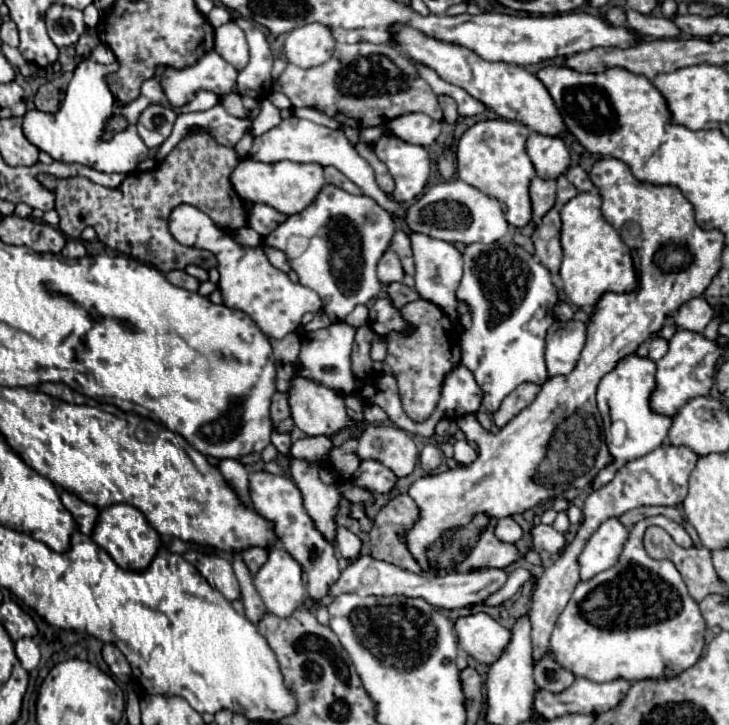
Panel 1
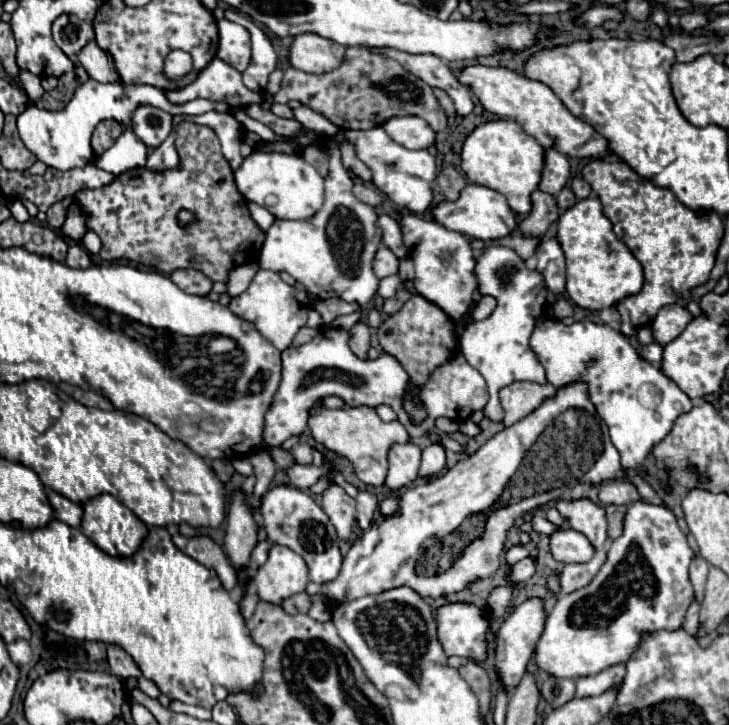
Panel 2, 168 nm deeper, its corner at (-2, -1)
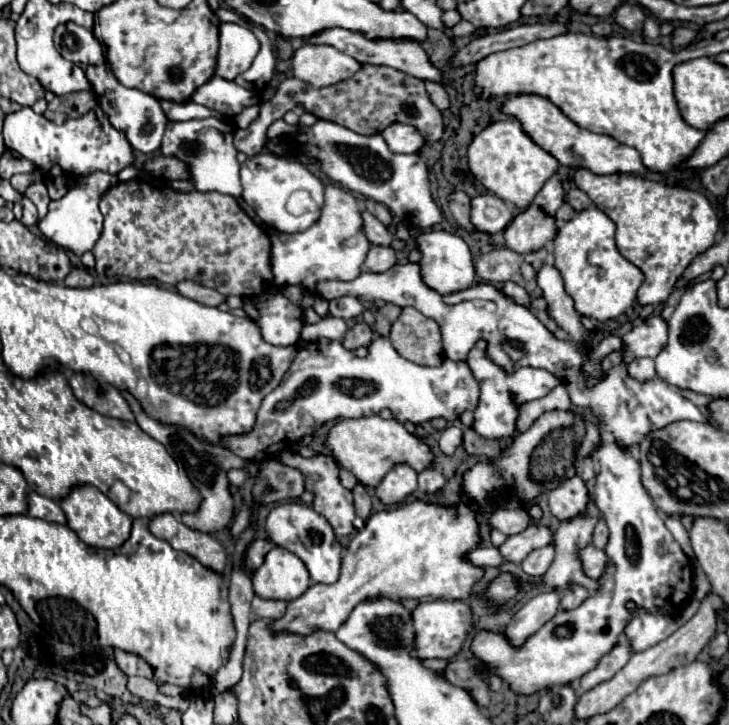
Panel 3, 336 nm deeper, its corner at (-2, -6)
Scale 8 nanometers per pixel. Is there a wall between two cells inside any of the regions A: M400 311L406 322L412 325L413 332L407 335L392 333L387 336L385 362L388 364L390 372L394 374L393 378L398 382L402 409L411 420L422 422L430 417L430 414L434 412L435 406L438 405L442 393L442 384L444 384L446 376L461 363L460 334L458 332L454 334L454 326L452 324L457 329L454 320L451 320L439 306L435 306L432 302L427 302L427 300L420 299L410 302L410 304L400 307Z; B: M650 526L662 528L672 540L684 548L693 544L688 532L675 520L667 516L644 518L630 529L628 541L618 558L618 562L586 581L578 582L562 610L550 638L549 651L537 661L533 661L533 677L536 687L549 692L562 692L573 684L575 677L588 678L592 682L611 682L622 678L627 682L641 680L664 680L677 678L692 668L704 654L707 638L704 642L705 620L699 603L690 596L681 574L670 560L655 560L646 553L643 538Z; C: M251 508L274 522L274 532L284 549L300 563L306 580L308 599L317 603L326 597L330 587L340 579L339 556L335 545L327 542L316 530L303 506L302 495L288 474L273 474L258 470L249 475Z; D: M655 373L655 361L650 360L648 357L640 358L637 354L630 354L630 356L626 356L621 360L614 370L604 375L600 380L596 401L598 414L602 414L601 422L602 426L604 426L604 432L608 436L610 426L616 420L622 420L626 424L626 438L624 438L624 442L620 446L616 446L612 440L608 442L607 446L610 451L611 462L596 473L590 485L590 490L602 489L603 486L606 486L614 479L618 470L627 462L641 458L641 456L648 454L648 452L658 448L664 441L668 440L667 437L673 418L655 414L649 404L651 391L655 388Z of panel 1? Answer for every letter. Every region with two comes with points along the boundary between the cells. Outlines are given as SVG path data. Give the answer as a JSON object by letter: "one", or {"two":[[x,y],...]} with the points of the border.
{"A":"one","B":{"two":[[549,650],[553,658],[575,676]]},"C":"one","D":"one"}

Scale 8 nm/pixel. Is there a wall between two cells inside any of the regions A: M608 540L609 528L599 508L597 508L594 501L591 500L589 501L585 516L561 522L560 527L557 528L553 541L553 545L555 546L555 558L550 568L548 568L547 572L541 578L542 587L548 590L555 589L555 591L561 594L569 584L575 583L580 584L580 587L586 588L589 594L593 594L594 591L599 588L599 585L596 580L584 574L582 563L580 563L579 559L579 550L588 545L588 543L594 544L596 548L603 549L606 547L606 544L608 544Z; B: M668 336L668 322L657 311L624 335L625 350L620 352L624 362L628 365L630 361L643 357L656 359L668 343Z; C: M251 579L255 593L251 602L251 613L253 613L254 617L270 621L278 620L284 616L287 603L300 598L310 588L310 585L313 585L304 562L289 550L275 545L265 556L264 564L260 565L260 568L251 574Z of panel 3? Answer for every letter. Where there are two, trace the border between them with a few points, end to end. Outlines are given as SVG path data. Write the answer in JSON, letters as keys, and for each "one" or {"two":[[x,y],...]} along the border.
{"A":{"two":[[600,512],[593,527],[591,542]]},"B":"one","C":{"two":[[255,596],[258,595],[264,599],[283,599],[287,602]]}}

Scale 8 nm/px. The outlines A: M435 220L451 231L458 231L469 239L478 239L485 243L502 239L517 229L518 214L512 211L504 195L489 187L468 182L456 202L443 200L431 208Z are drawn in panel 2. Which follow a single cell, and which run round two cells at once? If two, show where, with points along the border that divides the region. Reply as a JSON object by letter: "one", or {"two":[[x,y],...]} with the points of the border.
{"A":"one"}

